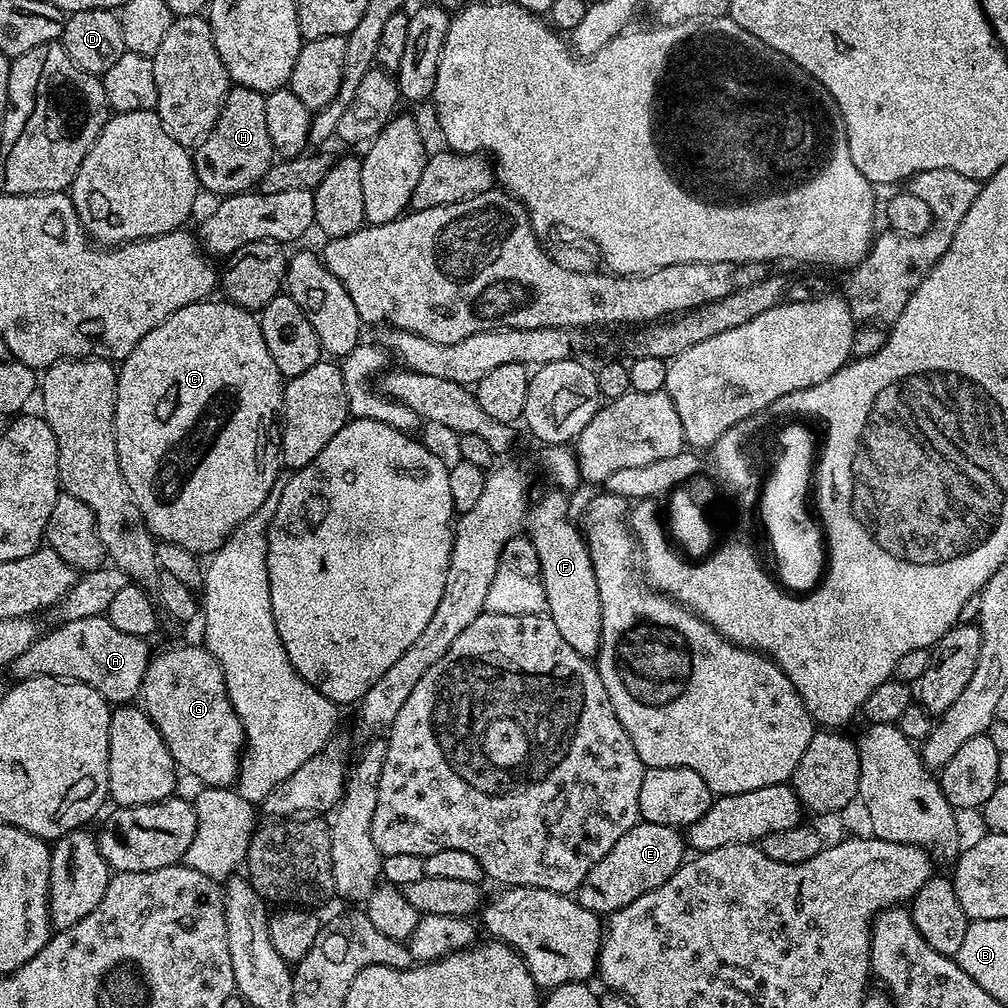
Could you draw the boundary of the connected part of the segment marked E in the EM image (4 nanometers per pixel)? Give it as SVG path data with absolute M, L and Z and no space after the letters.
M638 822L614 846L610 846L605 856L595 864L594 870L586 874L574 893L574 899L583 908L597 914L611 914L622 910L622 906L630 906L642 894L650 894L650 890L658 890L662 882L670 882L670 878L684 865L686 859L686 840L677 829L670 826L645 824Z

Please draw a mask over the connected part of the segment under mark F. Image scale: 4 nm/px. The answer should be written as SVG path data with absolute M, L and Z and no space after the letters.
M551 490L531 505L526 521L526 536L532 539L536 560L540 563L538 579L544 586L548 610L546 615L562 633L570 650L592 658L600 651L602 606L596 575L592 569L592 553L581 529L568 513L568 500L563 491Z

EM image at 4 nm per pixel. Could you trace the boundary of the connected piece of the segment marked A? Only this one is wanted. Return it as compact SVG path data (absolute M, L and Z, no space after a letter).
M107 615L87 616L57 623L53 632L45 631L34 646L18 654L10 665L17 681L32 676L58 676L61 680L77 680L102 694L109 705L131 704L144 685L146 666L150 659L149 641L142 636L122 634L110 626Z

